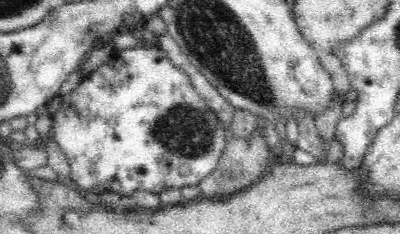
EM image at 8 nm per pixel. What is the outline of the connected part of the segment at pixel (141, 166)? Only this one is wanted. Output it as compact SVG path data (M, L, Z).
M142 43L136 47L121 49L113 55L104 65L101 65L90 73L88 77L83 78L76 89L62 94L62 104L53 117L52 131L50 131L50 141L56 143L56 147L64 153L64 157L70 165L70 180L81 190L81 192L100 195L105 191L112 191L121 197L129 197L134 191L143 190L151 193L160 193L172 187L184 188L188 185L200 184L220 162L222 151L224 151L226 140L230 137L221 123L214 117L215 113L208 107L208 104L196 93L188 76L176 67L160 47L154 47Z

